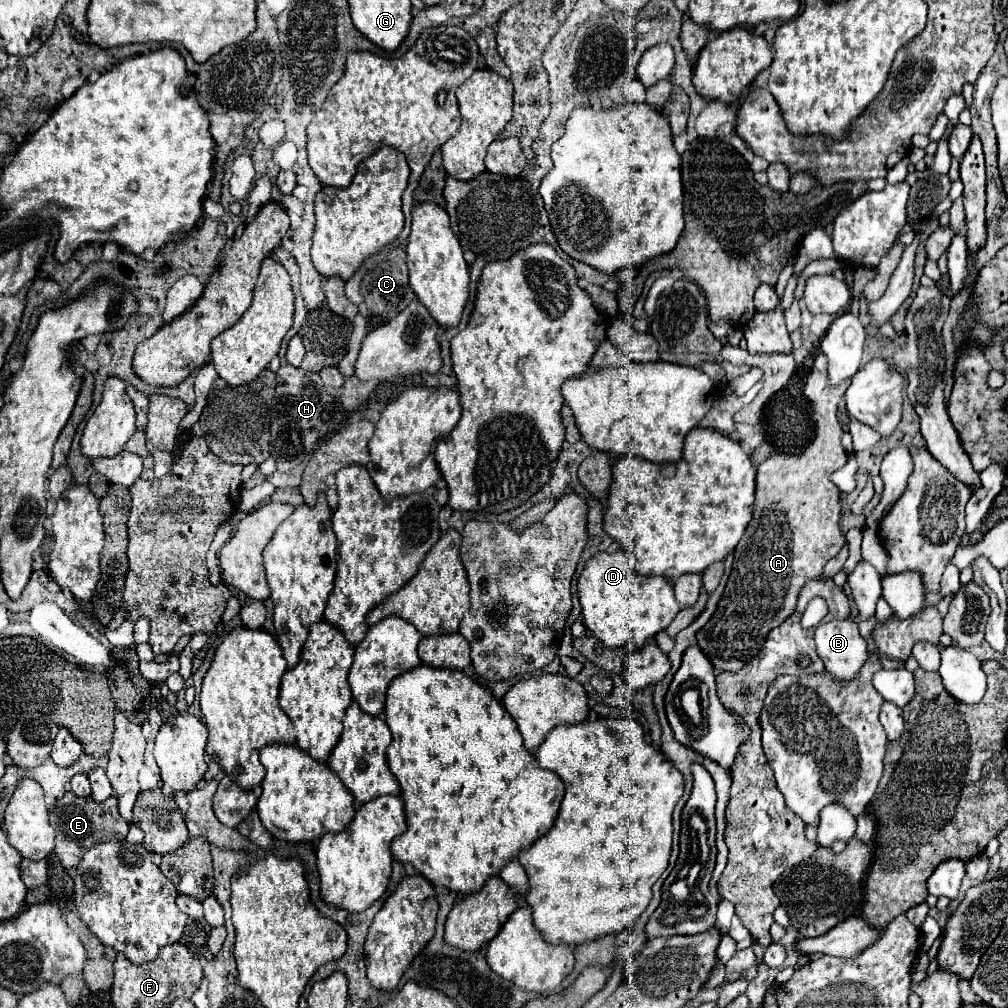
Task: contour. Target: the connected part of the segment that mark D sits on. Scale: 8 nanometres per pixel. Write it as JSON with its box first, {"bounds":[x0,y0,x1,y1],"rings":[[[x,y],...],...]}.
{"bounds":[578,549,680,650],"rings":[[[626,549],[594,555],[578,579],[578,597],[584,625],[609,648],[628,644],[634,645],[634,650],[644,647],[656,633],[664,631],[680,611],[670,579],[638,575],[636,557]]]}

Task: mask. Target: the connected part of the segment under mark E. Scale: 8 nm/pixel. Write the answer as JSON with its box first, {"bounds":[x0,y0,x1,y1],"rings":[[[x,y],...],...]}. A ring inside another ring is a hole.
{"bounds":[50,793,128,869],"rings":[[[66,793],[56,801],[56,805],[50,809],[50,823],[56,831],[56,855],[62,863],[62,867],[72,869],[80,861],[80,853],[84,849],[90,849],[90,845],[108,841],[108,839],[118,839],[124,841],[128,835],[128,823],[120,817],[118,813],[118,801],[116,795],[108,797],[106,803],[96,803],[92,797],[74,797],[74,793]]]}

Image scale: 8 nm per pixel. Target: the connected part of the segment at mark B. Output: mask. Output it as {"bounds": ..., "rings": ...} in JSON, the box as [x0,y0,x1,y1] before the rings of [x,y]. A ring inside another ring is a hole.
{"bounds":[814,619,868,679],"rings":[[[832,619],[828,623],[818,625],[814,631],[814,641],[826,671],[830,671],[838,679],[854,679],[858,675],[858,669],[868,659],[866,641],[858,633],[858,625],[854,619]]]}

